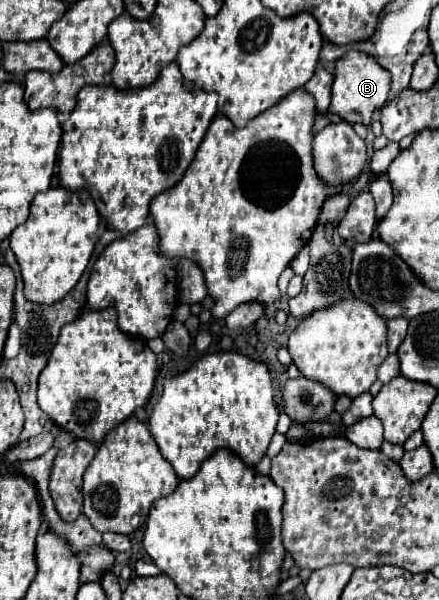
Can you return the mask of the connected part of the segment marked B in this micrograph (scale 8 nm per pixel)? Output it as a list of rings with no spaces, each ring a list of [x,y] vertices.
[[[347,51],[335,65],[335,79],[331,87],[331,105],[329,111],[343,117],[349,123],[365,123],[369,125],[373,111],[379,109],[389,99],[389,71],[385,71],[371,55],[363,51]]]

